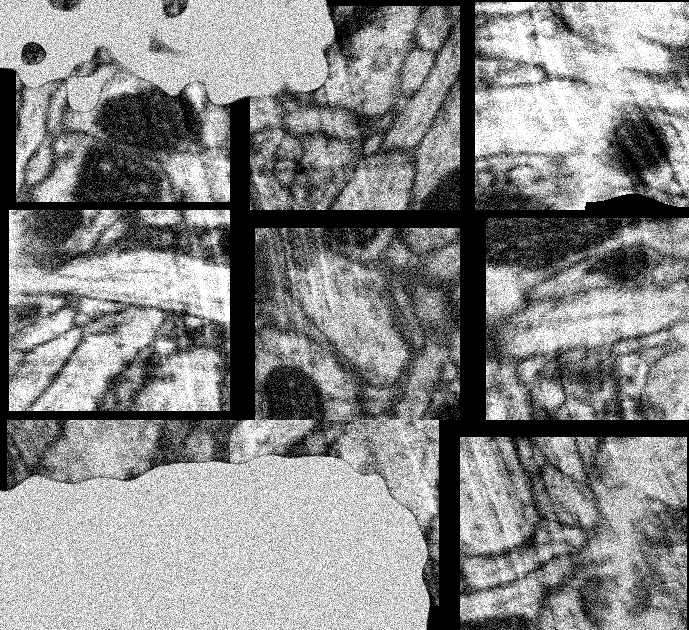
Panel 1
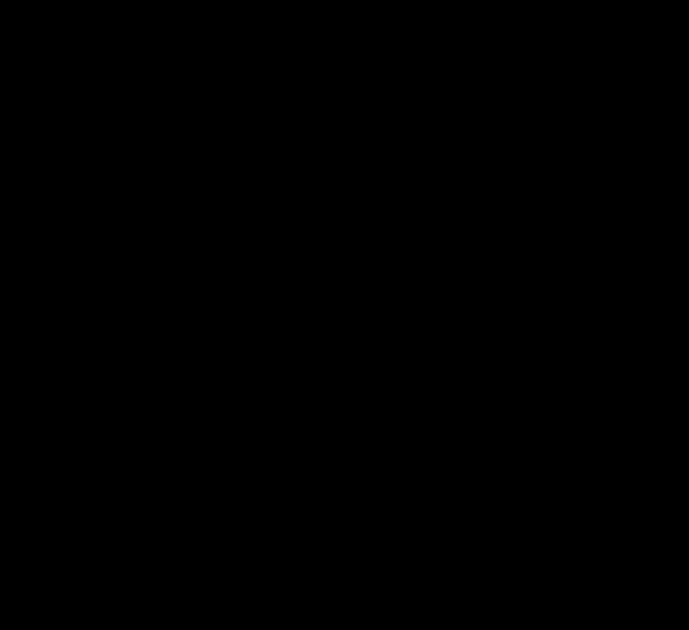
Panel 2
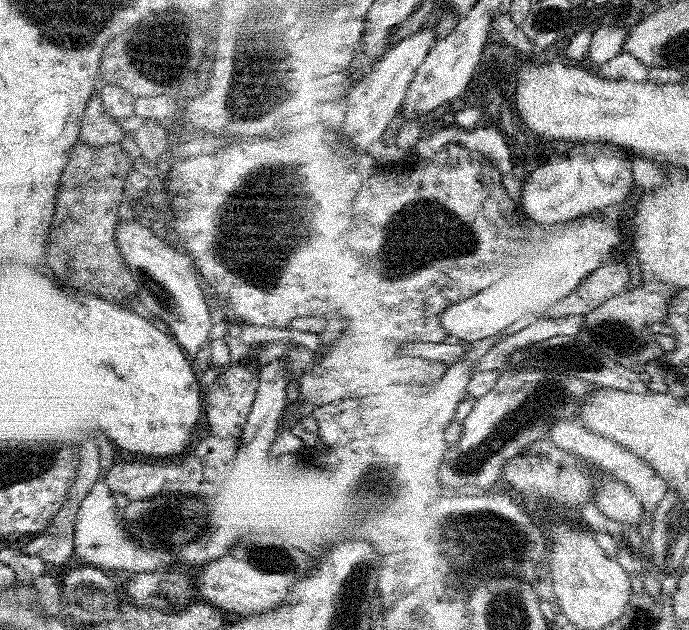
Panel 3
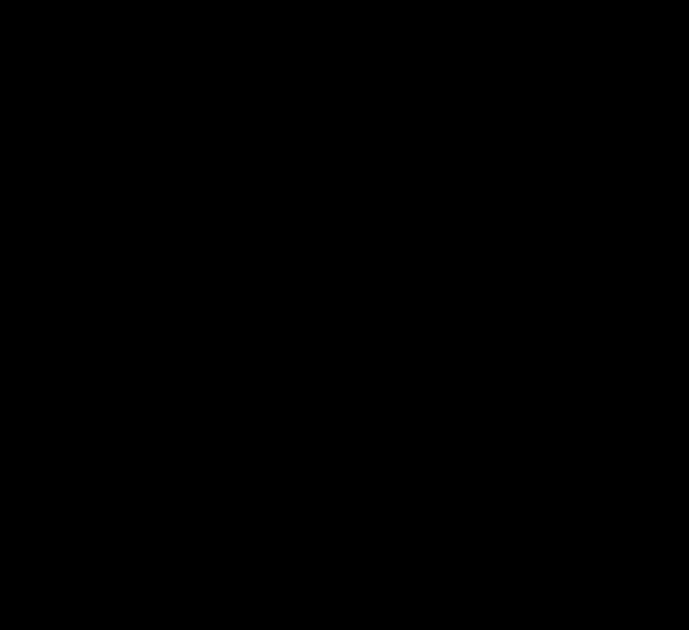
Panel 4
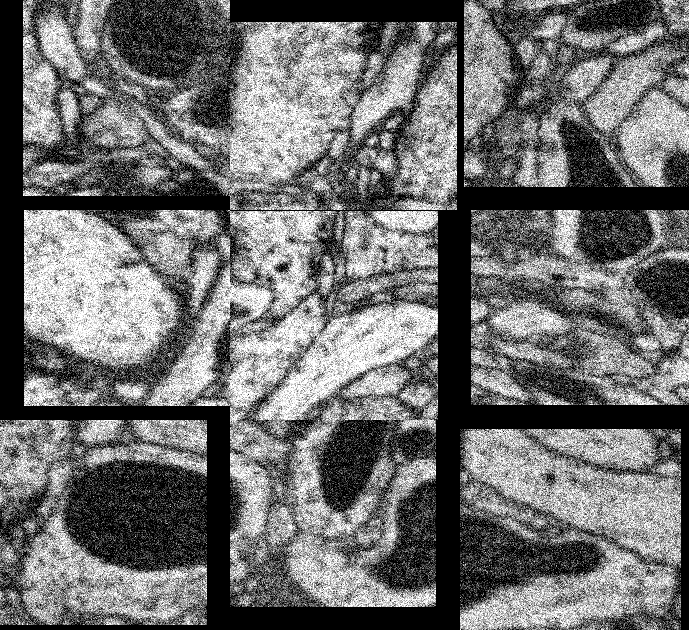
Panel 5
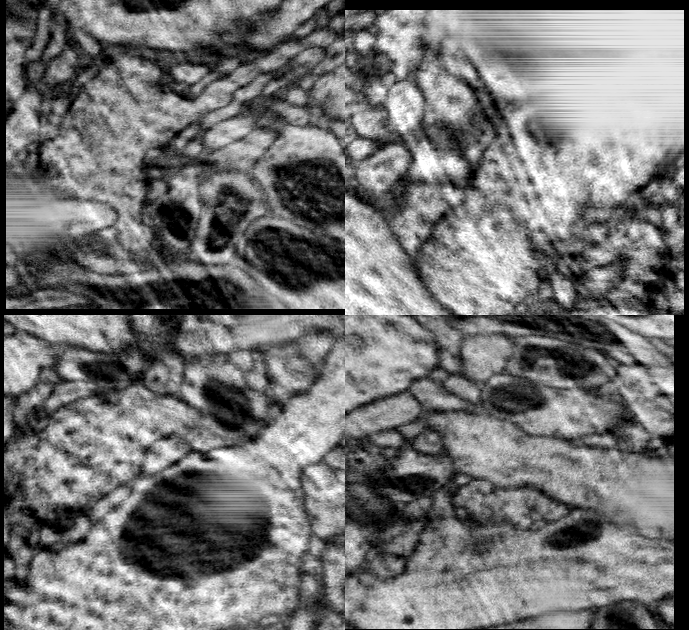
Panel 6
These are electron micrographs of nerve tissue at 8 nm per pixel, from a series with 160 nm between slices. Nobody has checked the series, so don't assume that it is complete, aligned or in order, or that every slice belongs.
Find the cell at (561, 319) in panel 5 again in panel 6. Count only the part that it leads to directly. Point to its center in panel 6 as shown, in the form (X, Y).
(483, 356)

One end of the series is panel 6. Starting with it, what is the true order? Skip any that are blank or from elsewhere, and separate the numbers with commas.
6, 5, 3, 1

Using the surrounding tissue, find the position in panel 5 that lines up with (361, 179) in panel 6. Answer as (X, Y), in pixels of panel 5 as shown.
(45, 159)

